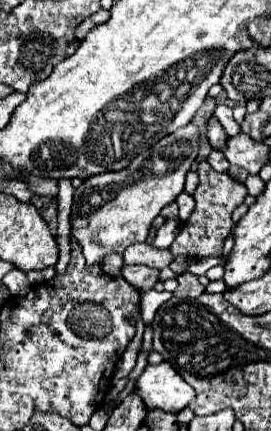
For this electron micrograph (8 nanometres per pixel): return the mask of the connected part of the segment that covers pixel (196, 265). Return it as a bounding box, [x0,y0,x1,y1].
[185,257,226,277]

